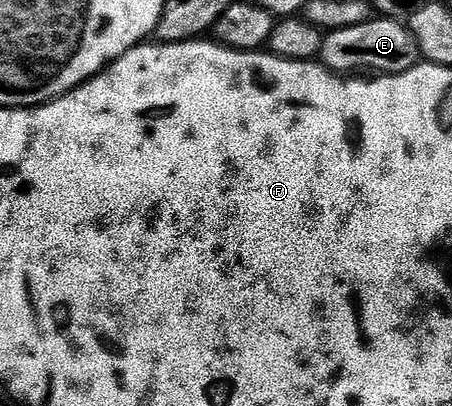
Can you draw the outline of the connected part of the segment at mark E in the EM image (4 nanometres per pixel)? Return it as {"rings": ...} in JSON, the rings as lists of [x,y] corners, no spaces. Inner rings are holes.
{"rings":[[[374,17],[351,29],[330,31],[322,38],[320,62],[334,73],[380,73],[401,75],[420,62],[418,43],[399,19]]]}

